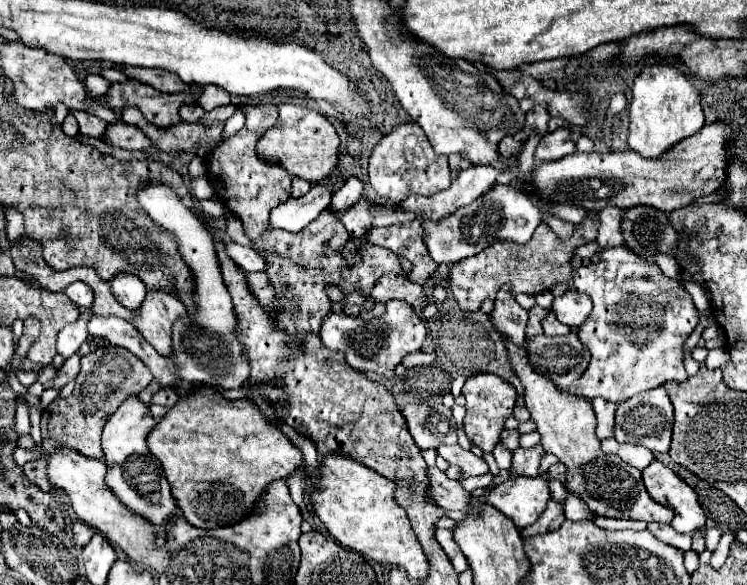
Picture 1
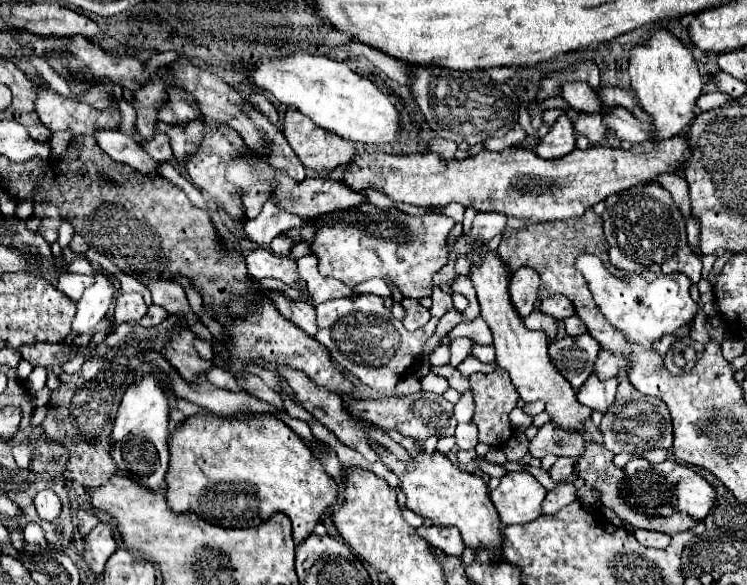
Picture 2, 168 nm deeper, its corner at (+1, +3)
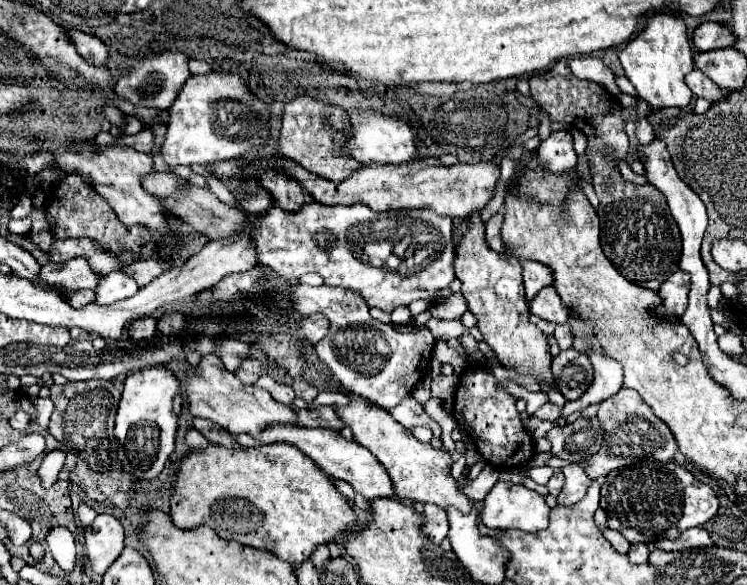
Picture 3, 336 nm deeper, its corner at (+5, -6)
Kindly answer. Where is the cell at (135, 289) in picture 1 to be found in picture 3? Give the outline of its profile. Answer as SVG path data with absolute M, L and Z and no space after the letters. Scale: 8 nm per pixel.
M143 317L131 323L129 327L129 337L135 341L143 341L149 339L157 333L157 319L155 317Z

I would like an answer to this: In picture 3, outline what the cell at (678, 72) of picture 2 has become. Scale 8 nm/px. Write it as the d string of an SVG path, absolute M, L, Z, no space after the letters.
M655 13L649 17L645 29L625 45L619 53L625 77L633 83L639 99L657 109L689 105L693 99L691 89L685 85L685 75L693 71L693 53L687 39L687 27L675 13Z

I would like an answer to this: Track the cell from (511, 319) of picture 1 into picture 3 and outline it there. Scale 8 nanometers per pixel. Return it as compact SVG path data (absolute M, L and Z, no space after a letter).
M523 261L523 283L527 299L533 299L539 289L553 283L553 273L545 265L539 265L539 261Z

